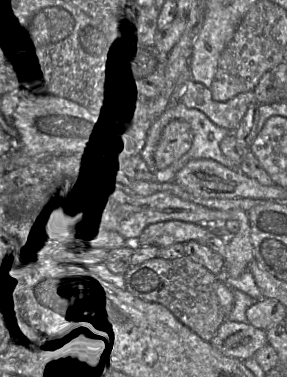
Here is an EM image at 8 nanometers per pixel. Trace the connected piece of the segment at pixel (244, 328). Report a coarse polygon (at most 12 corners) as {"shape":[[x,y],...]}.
{"shape":[[225,320],[210,344],[245,361],[268,344],[265,330]]}

